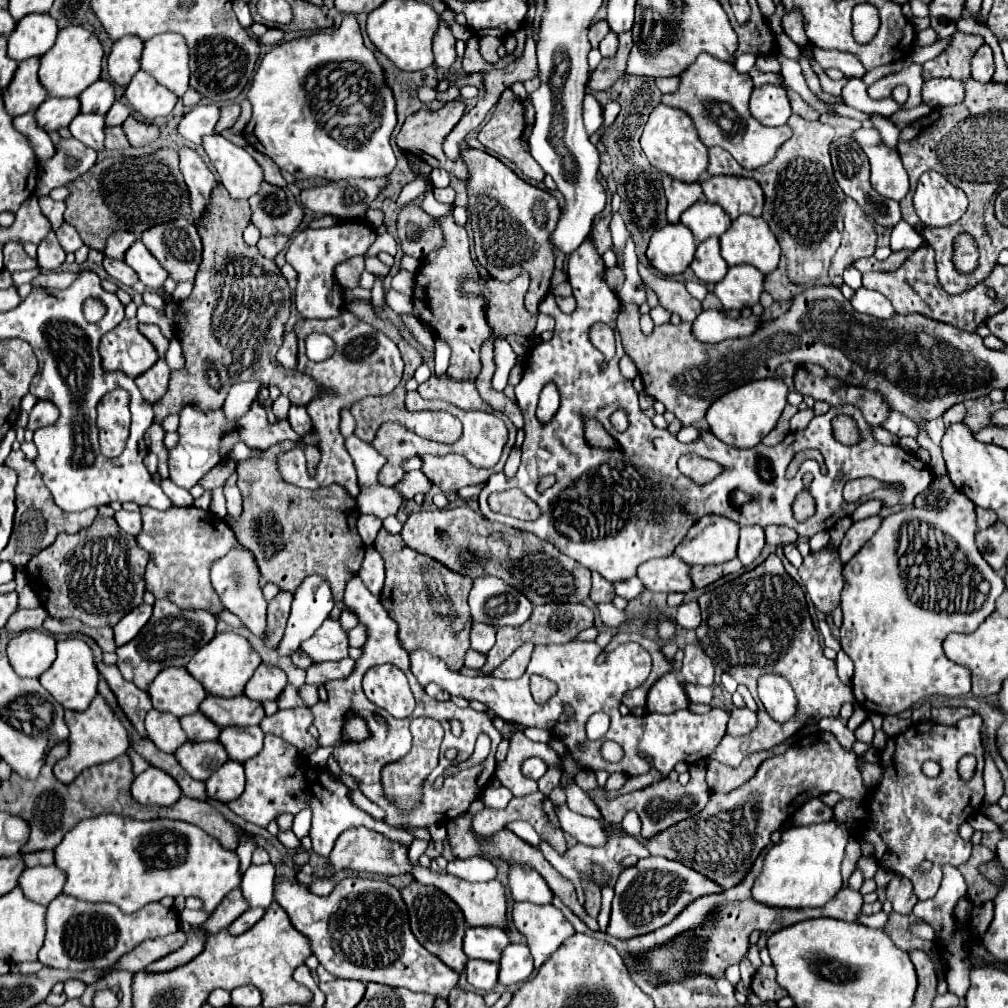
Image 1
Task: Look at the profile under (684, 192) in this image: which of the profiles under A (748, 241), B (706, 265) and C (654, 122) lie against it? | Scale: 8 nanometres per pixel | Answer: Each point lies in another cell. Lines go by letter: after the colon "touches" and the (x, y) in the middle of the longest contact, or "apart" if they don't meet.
A: apart
B: apart
C: touches (680, 179)

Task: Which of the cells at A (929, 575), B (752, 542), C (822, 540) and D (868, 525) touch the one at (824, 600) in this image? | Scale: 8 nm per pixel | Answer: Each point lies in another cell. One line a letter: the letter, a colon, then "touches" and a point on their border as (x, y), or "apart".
A: touches (842, 584)
B: apart
C: touches (820, 549)
D: touches (839, 557)

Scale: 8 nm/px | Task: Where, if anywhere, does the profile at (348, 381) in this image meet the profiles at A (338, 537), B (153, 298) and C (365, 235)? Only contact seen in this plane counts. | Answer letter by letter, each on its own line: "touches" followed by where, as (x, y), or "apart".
A: touches (307, 488)
B: apart
C: touches (324, 319)

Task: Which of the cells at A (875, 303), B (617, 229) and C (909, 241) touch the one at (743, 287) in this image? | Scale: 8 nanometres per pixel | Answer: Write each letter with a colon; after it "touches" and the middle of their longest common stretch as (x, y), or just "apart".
A: apart
B: apart
C: apart

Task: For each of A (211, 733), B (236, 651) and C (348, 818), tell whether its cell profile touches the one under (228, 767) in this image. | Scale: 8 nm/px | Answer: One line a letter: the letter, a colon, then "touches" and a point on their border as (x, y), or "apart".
A: apart
B: apart
C: touches (244, 785)

